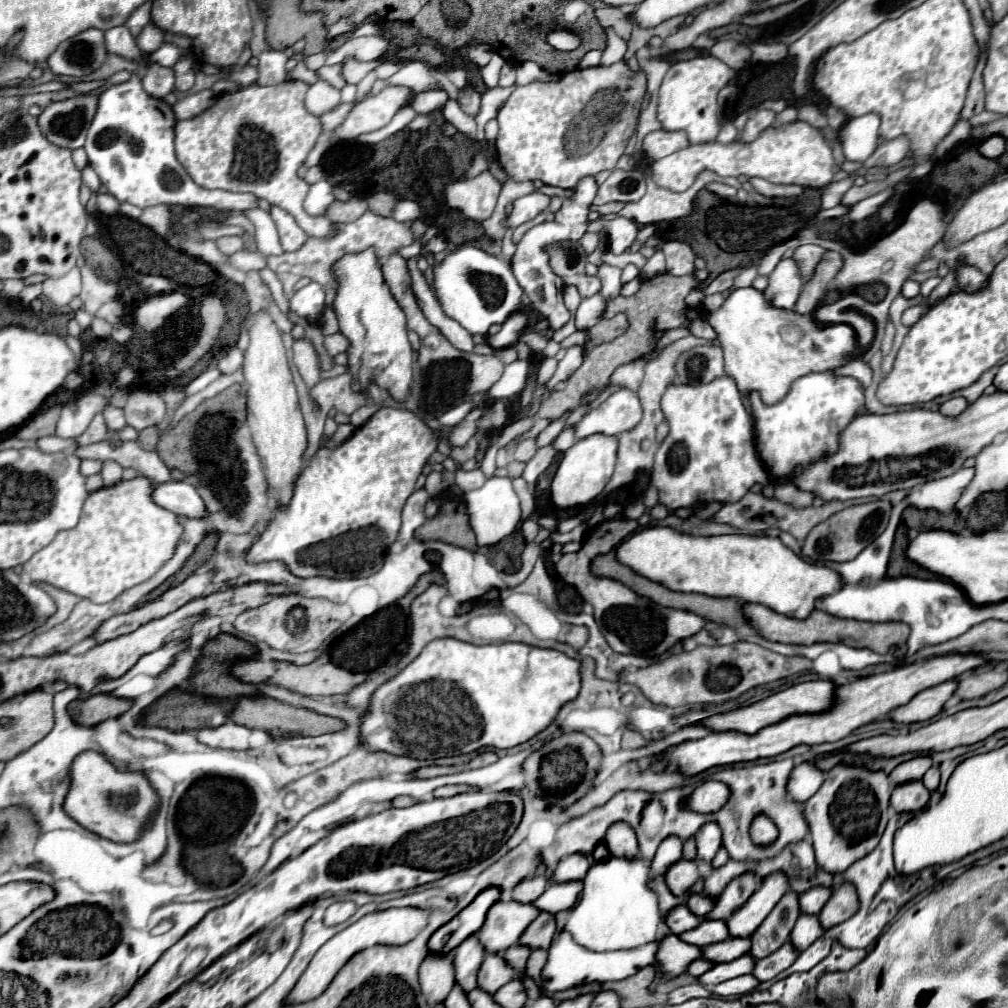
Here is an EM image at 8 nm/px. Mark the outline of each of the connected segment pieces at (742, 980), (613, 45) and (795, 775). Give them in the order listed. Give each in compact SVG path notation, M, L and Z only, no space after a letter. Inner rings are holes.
M745 974L745 976L737 976L733 980L727 980L727 982L713 986L711 994L715 994L715 996L741 996L741 994L751 992L757 984L759 984L757 978L753 978L751 974Z
M607 28L605 34L607 34L607 48L605 48L603 56L601 56L601 64L603 64L603 66L609 66L609 64L615 64L615 62L623 60L625 52L627 52L627 42L623 42L623 40L613 32L613 28Z
M801 762L793 768L791 778L787 782L791 798L797 802L807 802L825 782L825 774L811 762Z

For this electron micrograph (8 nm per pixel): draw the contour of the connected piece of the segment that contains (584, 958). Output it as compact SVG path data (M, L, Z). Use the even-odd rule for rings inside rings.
M559 918L559 930L557 936L553 938L551 946L549 946L549 956L547 962L541 970L541 988L551 994L551 992L559 992L559 990L567 990L579 984L591 984L591 982L617 982L623 978L629 978L631 974L639 972L643 966L655 964L655 952L659 944L645 944L639 948L631 948L631 950L617 950L617 952L591 952L583 946L579 946L577 942L573 942L571 934L567 934L567 930L563 928L563 918Z

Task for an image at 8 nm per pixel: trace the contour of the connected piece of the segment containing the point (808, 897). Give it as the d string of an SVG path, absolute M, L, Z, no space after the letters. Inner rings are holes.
M815 886L815 888L807 890L807 892L803 892L799 896L801 914L819 914L823 904L829 900L831 892L833 892L831 888L823 888L823 886Z

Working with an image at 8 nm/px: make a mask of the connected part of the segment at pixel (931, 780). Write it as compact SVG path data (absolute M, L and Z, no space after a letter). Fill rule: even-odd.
M931 766L927 770L927 774L923 776L923 784L927 786L929 792L935 792L939 788L939 768L937 766Z

